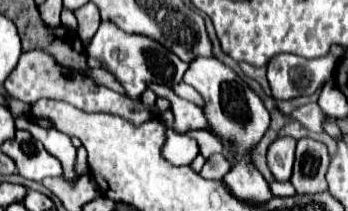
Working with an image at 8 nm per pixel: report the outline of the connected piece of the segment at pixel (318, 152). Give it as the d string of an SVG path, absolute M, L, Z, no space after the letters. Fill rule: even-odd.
M313 138L297 140L295 166L291 174L291 184L297 192L317 192L327 190L325 172L329 168L327 146Z

